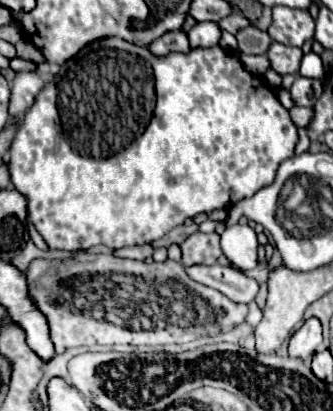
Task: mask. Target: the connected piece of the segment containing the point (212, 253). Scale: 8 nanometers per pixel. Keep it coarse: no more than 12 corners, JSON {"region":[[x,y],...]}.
{"region":[[195,232],[181,244],[183,266],[215,264],[219,236]]}

